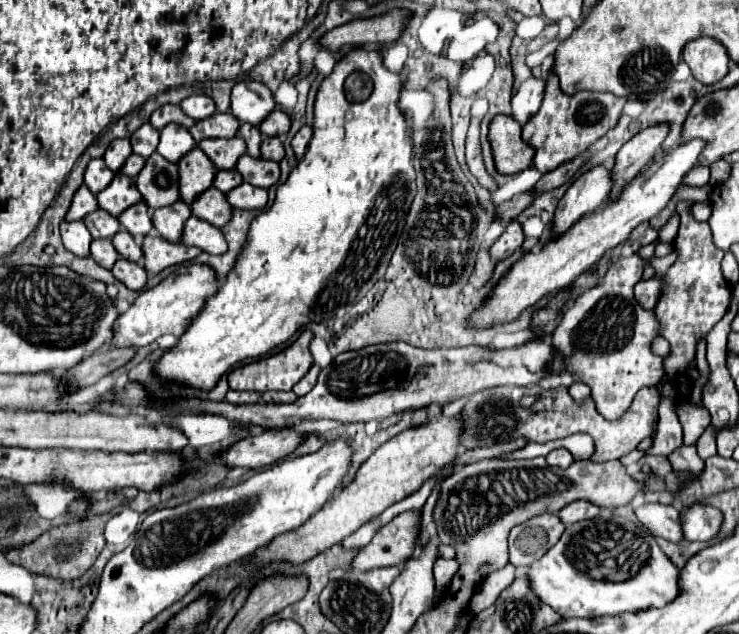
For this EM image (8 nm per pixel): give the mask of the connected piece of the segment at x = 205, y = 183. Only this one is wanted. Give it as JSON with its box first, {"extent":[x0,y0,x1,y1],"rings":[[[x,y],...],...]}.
{"extent":[178,150,216,204],"rings":[[[194,150],[184,158],[184,162],[178,162],[180,172],[180,194],[186,204],[192,204],[194,198],[198,198],[202,192],[206,192],[216,176],[216,166],[210,162],[210,158],[202,150]]]}

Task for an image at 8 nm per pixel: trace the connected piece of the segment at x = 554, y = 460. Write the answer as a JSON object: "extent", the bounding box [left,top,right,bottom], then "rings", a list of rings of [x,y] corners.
{"extent":[546,450,572,468],"rings":[[[554,450],[554,452],[550,452],[548,456],[546,456],[546,460],[548,460],[548,464],[550,466],[558,466],[558,468],[568,468],[570,466],[570,462],[572,462],[572,456],[566,452],[566,450]]]}

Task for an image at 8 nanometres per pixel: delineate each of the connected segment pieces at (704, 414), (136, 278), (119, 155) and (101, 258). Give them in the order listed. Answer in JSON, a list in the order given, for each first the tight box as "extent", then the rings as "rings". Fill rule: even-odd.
[{"extent":[680,402,710,444],"rings":[[[684,402],[684,410],[680,410],[680,424],[684,428],[684,444],[696,444],[702,432],[710,424],[710,412],[706,408],[696,408],[688,402]]]},{"extent":[112,258,148,290],"rings":[[[120,258],[116,262],[116,266],[112,268],[112,274],[122,284],[126,284],[130,290],[142,290],[146,286],[146,280],[148,280],[148,274],[142,266],[136,266],[134,262],[128,262],[124,258]]]},{"extent":[104,140,132,172],"rings":[[[120,140],[120,142],[112,142],[112,146],[108,146],[106,154],[104,154],[104,162],[108,164],[108,168],[112,172],[120,172],[122,166],[126,164],[128,156],[132,154],[132,146],[130,140]]]},{"extent":[90,240,118,268],"rings":[[[94,240],[92,242],[92,246],[90,246],[90,252],[92,252],[92,258],[100,264],[100,266],[104,266],[104,268],[112,268],[114,266],[114,262],[118,260],[118,252],[116,252],[116,248],[112,246],[112,242],[110,240]]]}]

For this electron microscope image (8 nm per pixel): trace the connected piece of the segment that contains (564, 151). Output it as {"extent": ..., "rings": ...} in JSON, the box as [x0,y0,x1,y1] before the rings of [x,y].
{"extent":[522,72,626,174],"rings":[[[552,72],[546,80],[546,94],[542,100],[542,108],[522,128],[524,142],[534,146],[536,150],[534,166],[542,174],[546,174],[558,168],[560,164],[580,156],[592,142],[602,138],[610,128],[618,124],[624,104],[626,104],[626,98],[616,98],[614,94],[608,94],[608,92],[576,92],[568,96],[560,90],[558,78]]]}

